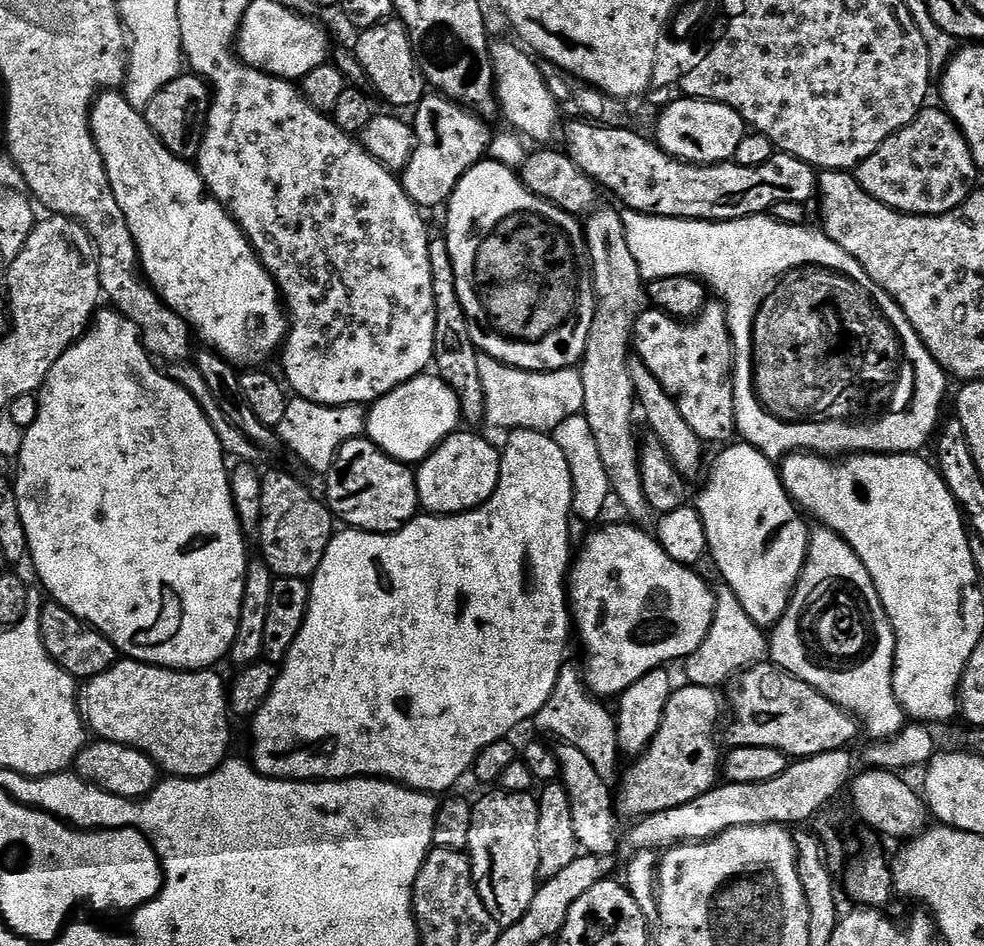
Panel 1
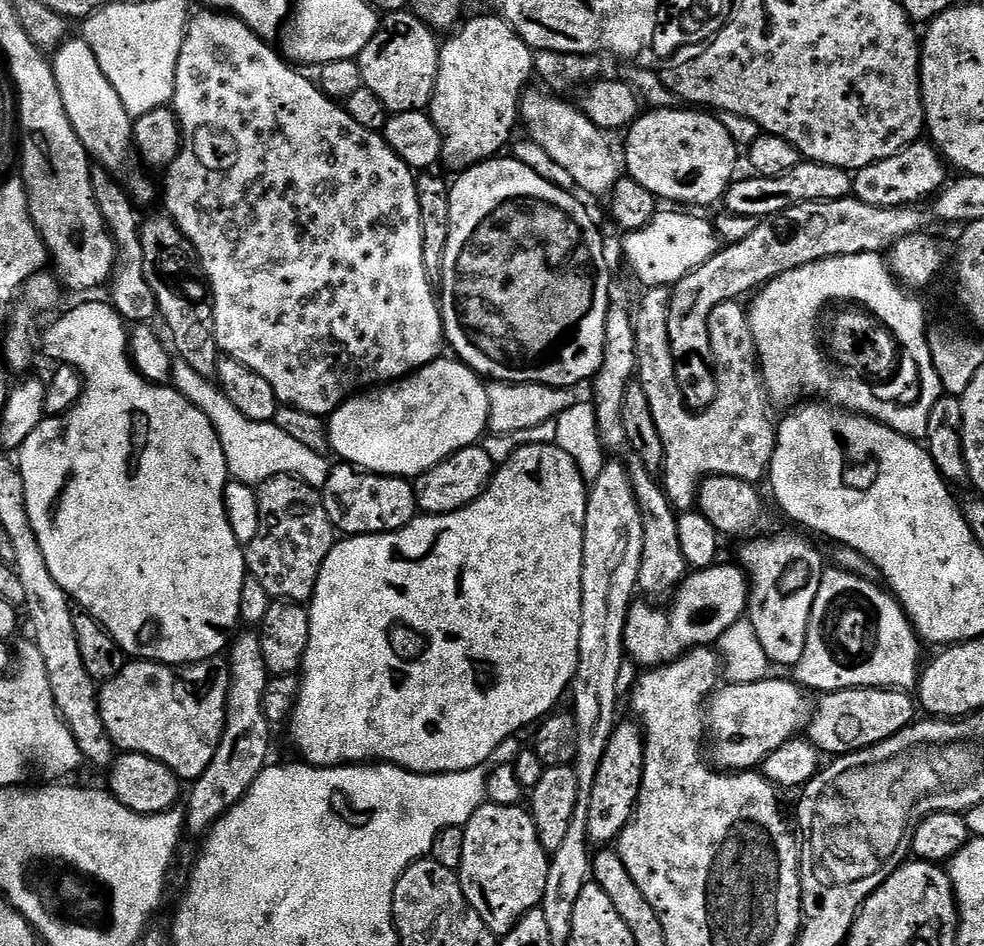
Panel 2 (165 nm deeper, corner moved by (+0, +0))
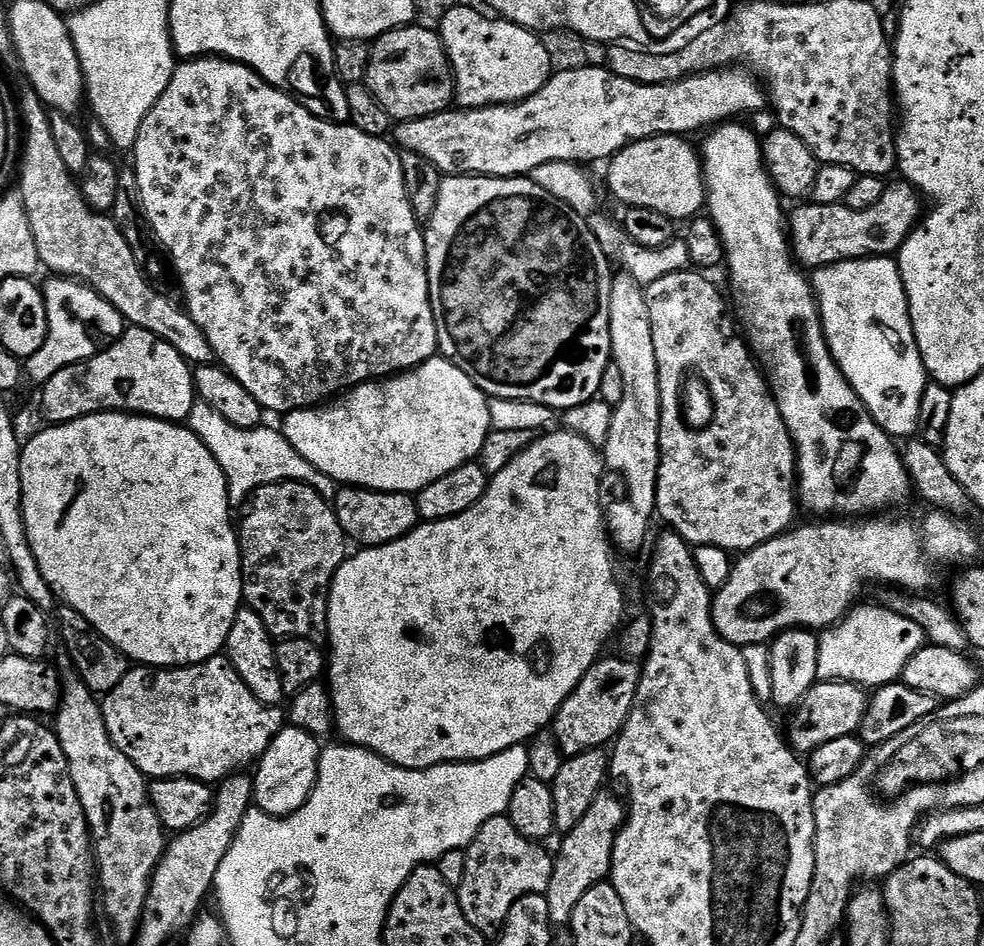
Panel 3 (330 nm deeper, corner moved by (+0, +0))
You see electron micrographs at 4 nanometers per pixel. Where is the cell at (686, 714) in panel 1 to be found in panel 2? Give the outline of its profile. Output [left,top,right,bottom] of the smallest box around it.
[706,678,814,774]

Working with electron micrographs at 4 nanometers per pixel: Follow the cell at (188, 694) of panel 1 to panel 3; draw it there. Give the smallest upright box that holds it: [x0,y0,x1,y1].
[102,655,286,782]

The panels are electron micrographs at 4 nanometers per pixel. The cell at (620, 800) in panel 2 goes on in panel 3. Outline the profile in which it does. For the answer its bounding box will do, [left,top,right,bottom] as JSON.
[546,790,626,925]

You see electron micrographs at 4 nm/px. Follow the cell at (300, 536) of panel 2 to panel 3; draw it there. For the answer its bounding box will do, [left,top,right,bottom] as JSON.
[238,480,346,641]

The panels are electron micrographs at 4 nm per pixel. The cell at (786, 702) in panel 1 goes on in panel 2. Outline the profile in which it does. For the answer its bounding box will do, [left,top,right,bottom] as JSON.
[806,688,918,757]

